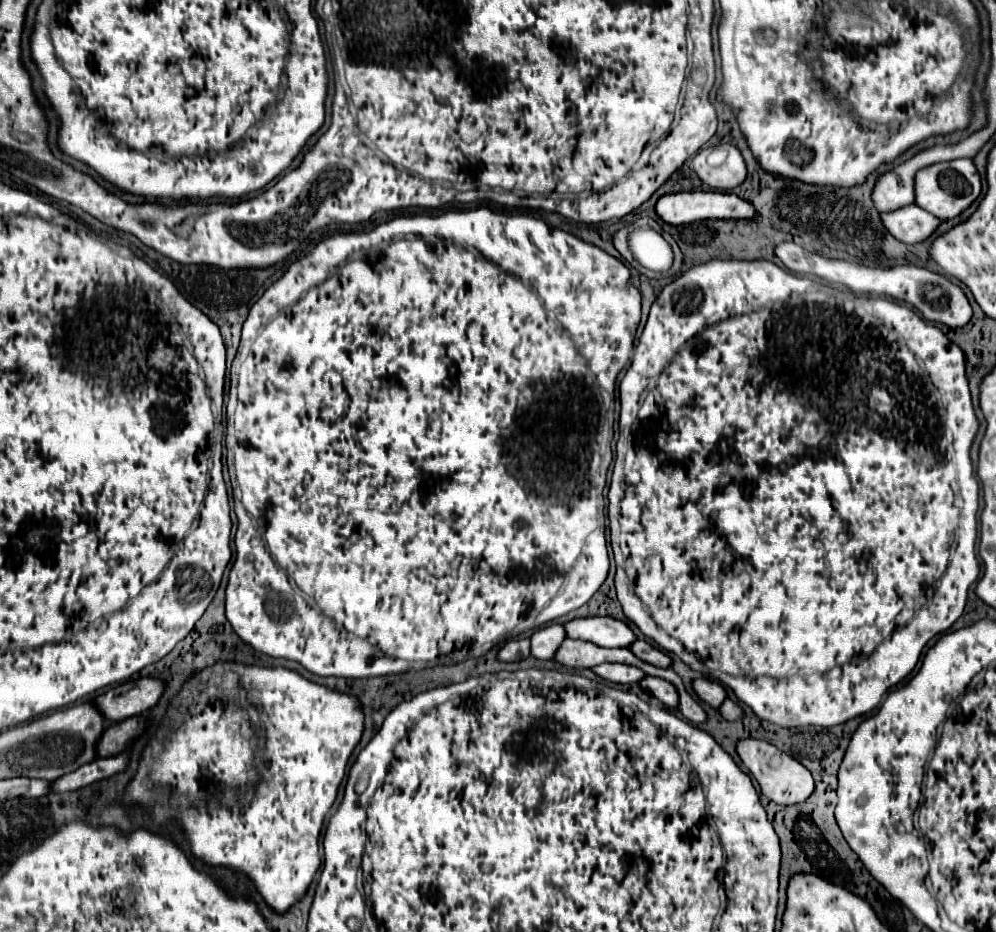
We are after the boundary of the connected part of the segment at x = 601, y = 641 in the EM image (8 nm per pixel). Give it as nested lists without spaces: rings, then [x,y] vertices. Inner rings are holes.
[[[593,616],[593,618],[577,618],[565,624],[567,636],[575,640],[587,640],[591,644],[607,646],[607,648],[629,648],[631,642],[637,640],[633,630],[615,618],[609,616]]]

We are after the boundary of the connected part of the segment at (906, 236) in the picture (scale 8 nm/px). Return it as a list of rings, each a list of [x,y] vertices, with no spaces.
[[[917,204],[881,214],[883,226],[903,244],[919,244],[927,240],[941,224],[939,218],[919,208]]]

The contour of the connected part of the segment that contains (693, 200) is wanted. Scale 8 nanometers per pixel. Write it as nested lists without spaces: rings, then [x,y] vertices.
[[[681,192],[661,196],[657,216],[667,224],[679,226],[695,220],[751,220],[755,208],[731,192]]]

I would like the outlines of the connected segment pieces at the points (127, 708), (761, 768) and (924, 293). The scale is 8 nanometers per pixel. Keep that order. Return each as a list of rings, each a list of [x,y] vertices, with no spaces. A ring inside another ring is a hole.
[[[139,678],[119,684],[95,698],[95,706],[109,722],[119,722],[153,708],[165,692],[165,680]]]
[[[741,740],[737,744],[737,754],[741,756],[741,760],[747,766],[747,770],[759,782],[761,792],[775,804],[789,806],[789,804],[805,802],[815,790],[815,782],[813,782],[811,772],[803,764],[799,764],[795,758],[783,754],[779,748],[775,748],[769,742],[763,742],[763,740]]]
[[[783,242],[775,248],[777,258],[791,270],[797,274],[815,274],[831,284],[843,284],[847,288],[851,288],[853,292],[861,292],[861,294],[883,294],[901,302],[907,302],[911,306],[915,306],[923,318],[931,320],[931,322],[941,322],[949,328],[961,328],[971,320],[971,304],[965,296],[965,292],[949,282],[945,276],[929,272],[925,268],[919,266],[893,266],[893,268],[867,268],[863,264],[855,264],[855,262],[845,262],[845,260],[829,260],[823,258],[819,254],[811,254],[805,248],[797,246],[795,242]]]

